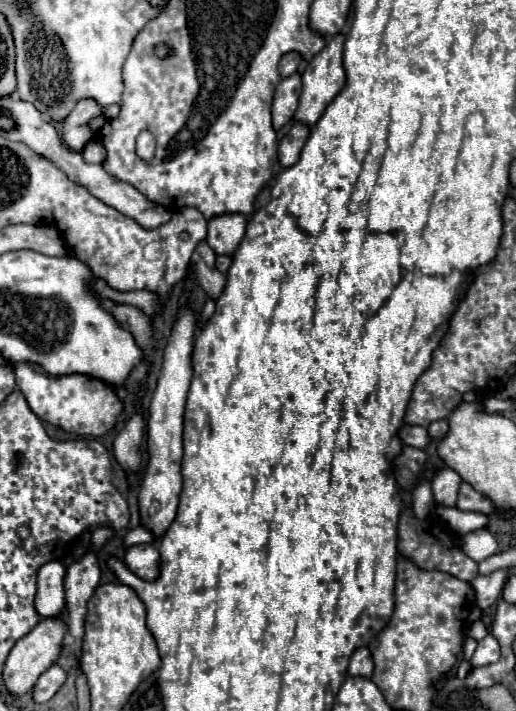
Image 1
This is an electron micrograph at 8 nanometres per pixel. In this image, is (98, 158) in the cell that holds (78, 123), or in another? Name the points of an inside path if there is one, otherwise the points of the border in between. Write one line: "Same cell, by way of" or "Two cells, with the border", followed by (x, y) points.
Two cells, with the border (81, 153), (81, 151), (84, 149), (84, 146), (86, 146), (88, 142), (91, 142), (92, 140), (98, 138)

